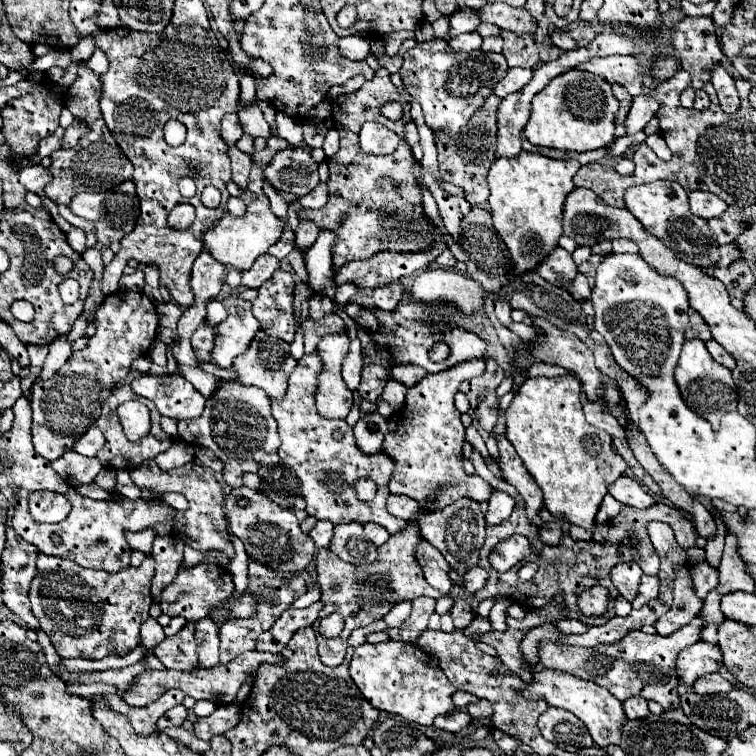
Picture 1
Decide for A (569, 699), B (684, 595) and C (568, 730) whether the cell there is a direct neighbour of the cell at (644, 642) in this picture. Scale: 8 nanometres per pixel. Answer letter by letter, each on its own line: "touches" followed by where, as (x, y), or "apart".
A: touches (584, 679)
B: touches (678, 628)
C: apart

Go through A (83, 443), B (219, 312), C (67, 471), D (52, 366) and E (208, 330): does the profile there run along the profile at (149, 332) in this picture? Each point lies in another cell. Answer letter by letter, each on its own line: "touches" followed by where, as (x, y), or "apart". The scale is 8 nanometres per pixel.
A: touches (82, 435)
B: apart
C: touches (63, 453)
D: touches (56, 371)
E: apart

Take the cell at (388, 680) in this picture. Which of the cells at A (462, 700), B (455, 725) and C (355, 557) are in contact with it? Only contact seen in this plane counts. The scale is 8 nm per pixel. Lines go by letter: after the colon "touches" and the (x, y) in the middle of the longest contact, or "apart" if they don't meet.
A: touches (452, 701)
B: touches (442, 714)
C: apart

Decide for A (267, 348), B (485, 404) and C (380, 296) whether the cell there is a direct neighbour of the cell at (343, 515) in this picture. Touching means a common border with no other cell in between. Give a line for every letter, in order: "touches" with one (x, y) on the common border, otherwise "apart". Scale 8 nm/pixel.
A: touches (287, 384)
B: apart
C: apart

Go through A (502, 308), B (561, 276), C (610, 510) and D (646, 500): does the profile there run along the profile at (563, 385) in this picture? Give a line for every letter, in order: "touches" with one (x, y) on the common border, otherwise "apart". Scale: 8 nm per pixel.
A: apart
B: apart
C: touches (599, 507)
D: touches (614, 481)

